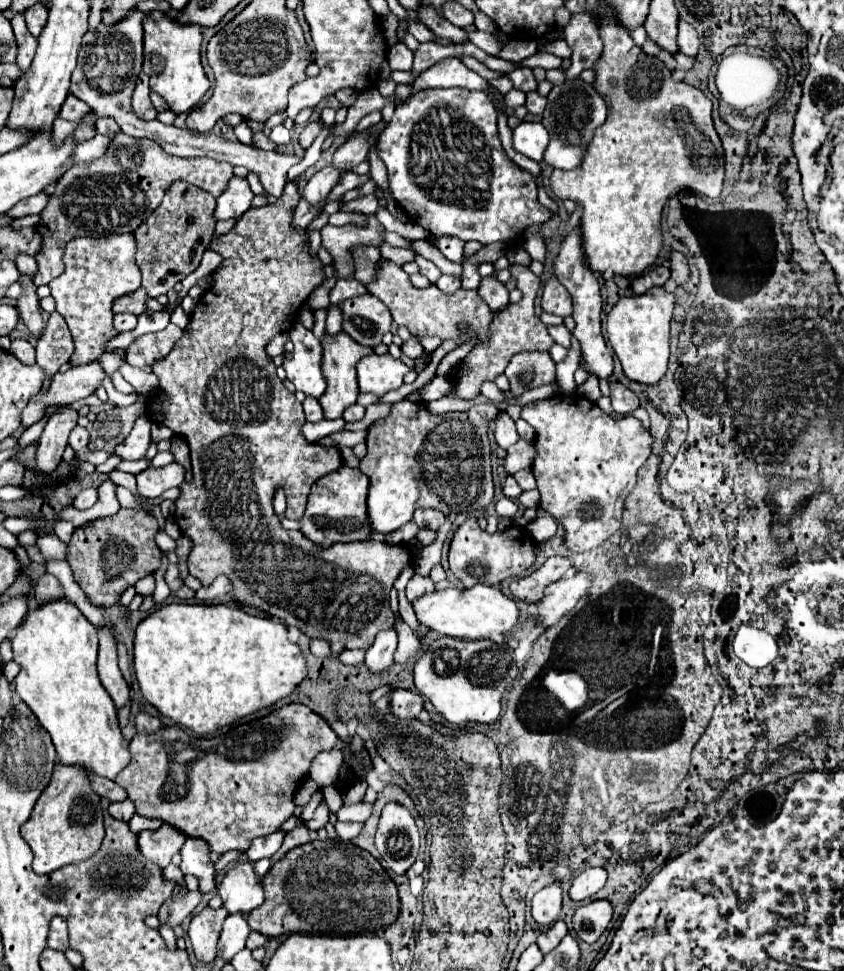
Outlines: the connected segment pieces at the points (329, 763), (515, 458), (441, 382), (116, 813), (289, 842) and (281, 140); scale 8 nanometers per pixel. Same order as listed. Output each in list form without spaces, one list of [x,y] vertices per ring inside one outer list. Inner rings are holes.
[[[340,746],[332,748],[330,752],[322,752],[318,758],[314,758],[314,764],[312,764],[312,770],[310,770],[310,778],[320,788],[326,788],[338,778],[338,770],[340,770],[342,762],[344,762],[344,756],[340,752]]]
[[[518,440],[516,444],[512,444],[508,448],[508,456],[506,456],[506,464],[504,470],[508,474],[514,474],[518,470],[526,470],[532,466],[536,456],[536,446],[534,442],[526,442],[526,440]]]
[[[436,376],[430,384],[422,386],[416,390],[416,394],[424,400],[424,402],[430,402],[430,400],[436,400],[436,398],[442,398],[446,392],[450,390],[450,380],[446,376]]]
[[[126,798],[126,800],[122,800],[122,802],[112,802],[110,806],[108,806],[108,812],[114,816],[114,818],[118,818],[118,820],[130,820],[132,816],[134,816],[134,804]]]
[[[298,826],[298,828],[294,828],[292,832],[286,834],[282,848],[280,848],[272,858],[270,858],[272,864],[276,864],[276,862],[278,862],[286,852],[290,852],[292,848],[302,846],[302,844],[308,844],[308,842],[314,842],[314,840],[318,840],[318,834],[316,834],[314,830],[308,830],[306,826]]]
[[[276,126],[276,128],[272,128],[272,132],[270,132],[270,136],[268,136],[278,148],[284,148],[284,146],[288,146],[290,144],[290,132],[284,128],[284,126]]]

